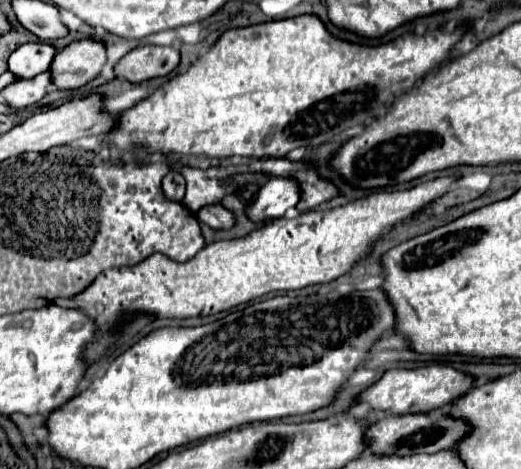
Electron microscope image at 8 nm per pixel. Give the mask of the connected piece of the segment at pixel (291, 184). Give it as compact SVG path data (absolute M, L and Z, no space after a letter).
M269 178L257 194L257 200L247 208L253 222L281 218L301 200L301 184L297 178Z

